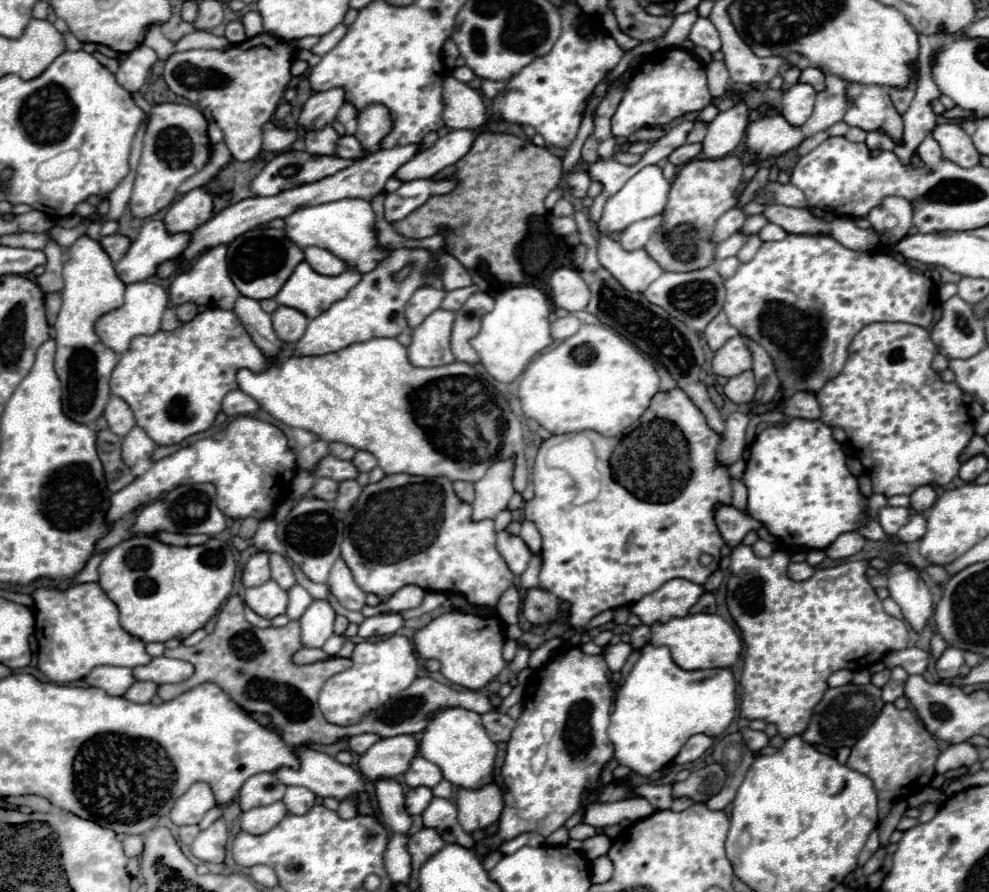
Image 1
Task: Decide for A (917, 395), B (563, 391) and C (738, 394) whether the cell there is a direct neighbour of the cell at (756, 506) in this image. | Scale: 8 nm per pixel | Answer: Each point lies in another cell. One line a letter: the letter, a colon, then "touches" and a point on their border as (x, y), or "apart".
A: touches (824, 423)
B: apart
C: apart

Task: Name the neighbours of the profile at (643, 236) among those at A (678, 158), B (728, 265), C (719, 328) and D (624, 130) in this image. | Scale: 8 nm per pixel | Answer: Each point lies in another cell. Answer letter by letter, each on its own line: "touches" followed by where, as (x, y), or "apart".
A: apart
B: apart
C: apart
D: apart

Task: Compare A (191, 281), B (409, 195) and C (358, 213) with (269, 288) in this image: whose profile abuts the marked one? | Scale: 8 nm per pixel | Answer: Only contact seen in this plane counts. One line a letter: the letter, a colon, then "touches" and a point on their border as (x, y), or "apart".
A: touches (229, 274)
B: apart
C: touches (291, 240)

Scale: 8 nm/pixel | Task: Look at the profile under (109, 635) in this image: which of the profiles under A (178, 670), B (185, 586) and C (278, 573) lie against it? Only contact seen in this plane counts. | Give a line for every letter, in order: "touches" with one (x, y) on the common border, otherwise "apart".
A: touches (142, 664)
B: touches (119, 615)
C: apart

